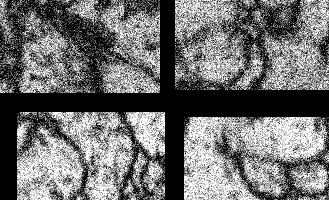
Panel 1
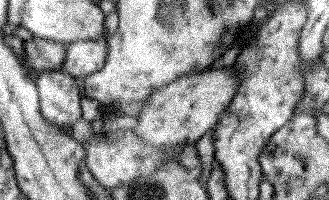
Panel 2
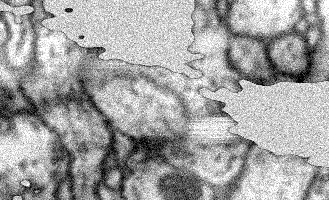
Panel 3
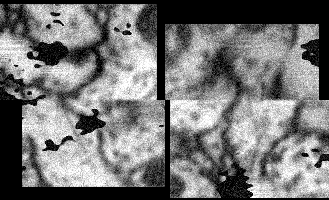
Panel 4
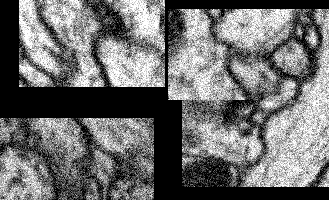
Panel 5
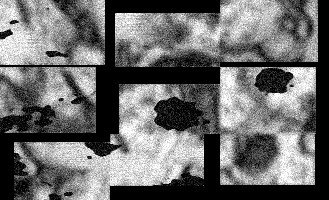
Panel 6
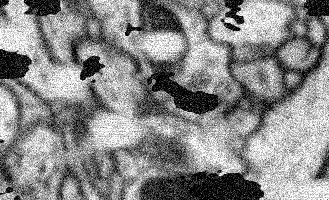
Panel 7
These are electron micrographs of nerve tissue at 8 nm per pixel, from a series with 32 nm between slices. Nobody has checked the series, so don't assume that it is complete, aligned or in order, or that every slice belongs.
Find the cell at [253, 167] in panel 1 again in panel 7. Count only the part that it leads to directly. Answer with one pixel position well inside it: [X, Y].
[262, 78]

